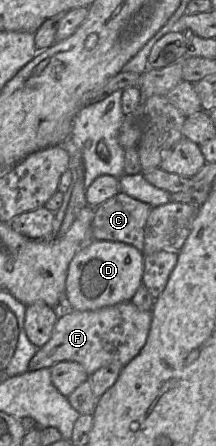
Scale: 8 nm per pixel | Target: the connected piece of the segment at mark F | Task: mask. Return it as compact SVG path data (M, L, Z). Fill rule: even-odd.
M132 301L121 302L97 310L61 310L51 338L31 358L28 371L63 362L74 361L81 364L92 375L98 369L110 364L127 365L143 348L150 330L152 313L141 310Z

